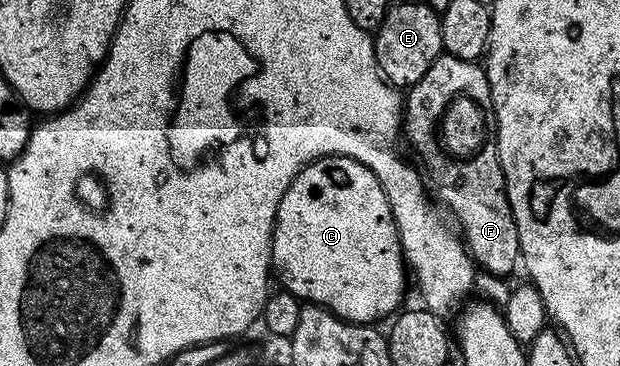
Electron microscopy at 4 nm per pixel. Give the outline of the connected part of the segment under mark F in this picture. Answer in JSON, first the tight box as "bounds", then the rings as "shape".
{"bounds":[402,53,522,275],"shape":[[[444,53],[436,57],[428,73],[424,73],[424,77],[420,77],[420,81],[405,92],[402,112],[404,139],[414,146],[418,154],[417,162],[432,188],[433,198],[449,212],[452,219],[454,214],[453,222],[474,256],[475,264],[494,275],[506,275],[514,266],[519,266],[522,250],[497,146],[483,145],[469,158],[455,158],[446,153],[440,142],[439,123],[450,102],[459,96],[470,98],[483,109],[491,106],[486,68],[481,62]]]}

